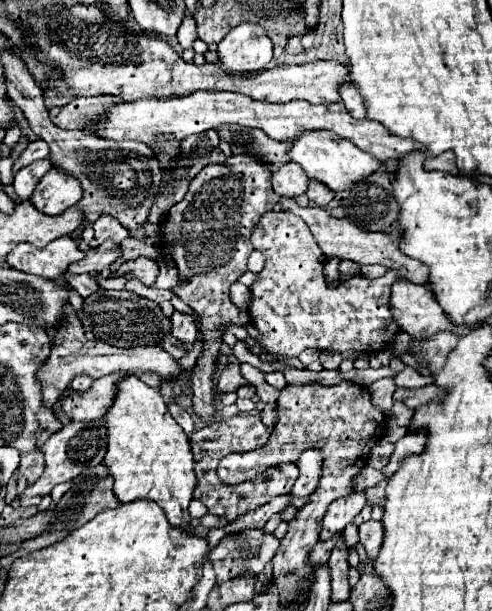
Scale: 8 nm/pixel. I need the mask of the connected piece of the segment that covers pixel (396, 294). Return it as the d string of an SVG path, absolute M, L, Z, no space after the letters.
M397 281L391 289L391 313L393 313L393 319L401 325L401 329L405 333L409 333L411 337L415 337L417 341L425 341L429 337L433 337L435 333L439 331L453 331L457 337L461 337L463 333L469 333L471 329L465 327L465 325L455 325L447 315L445 311L441 309L441 305L437 303L435 295L425 289L425 285L415 285L411 281Z

